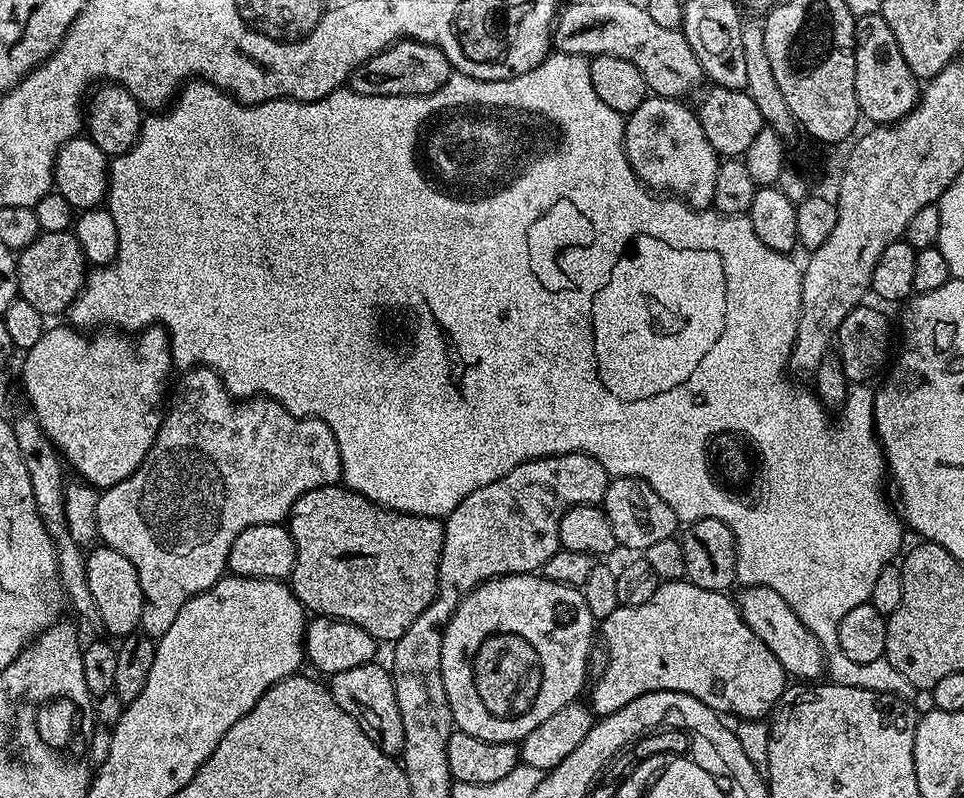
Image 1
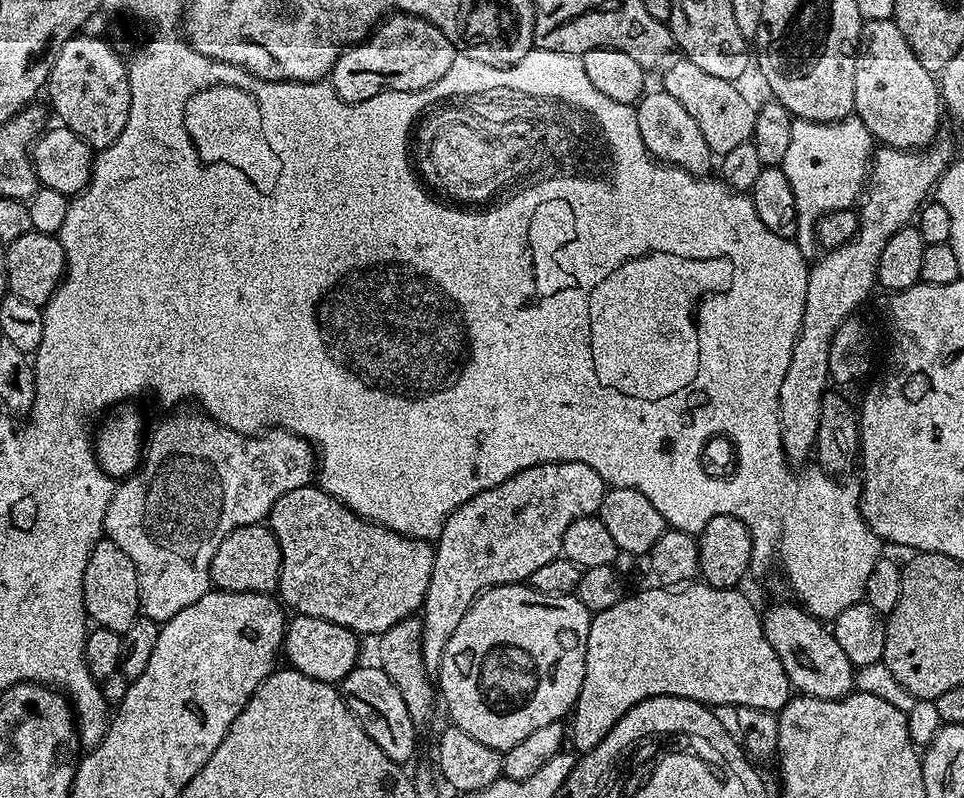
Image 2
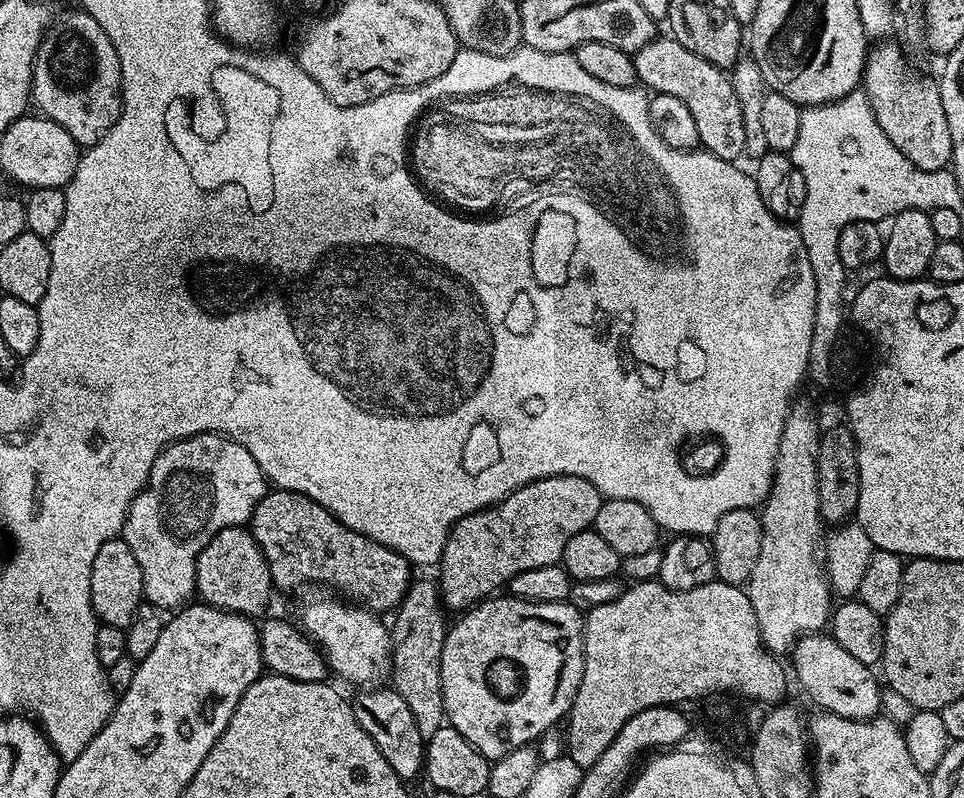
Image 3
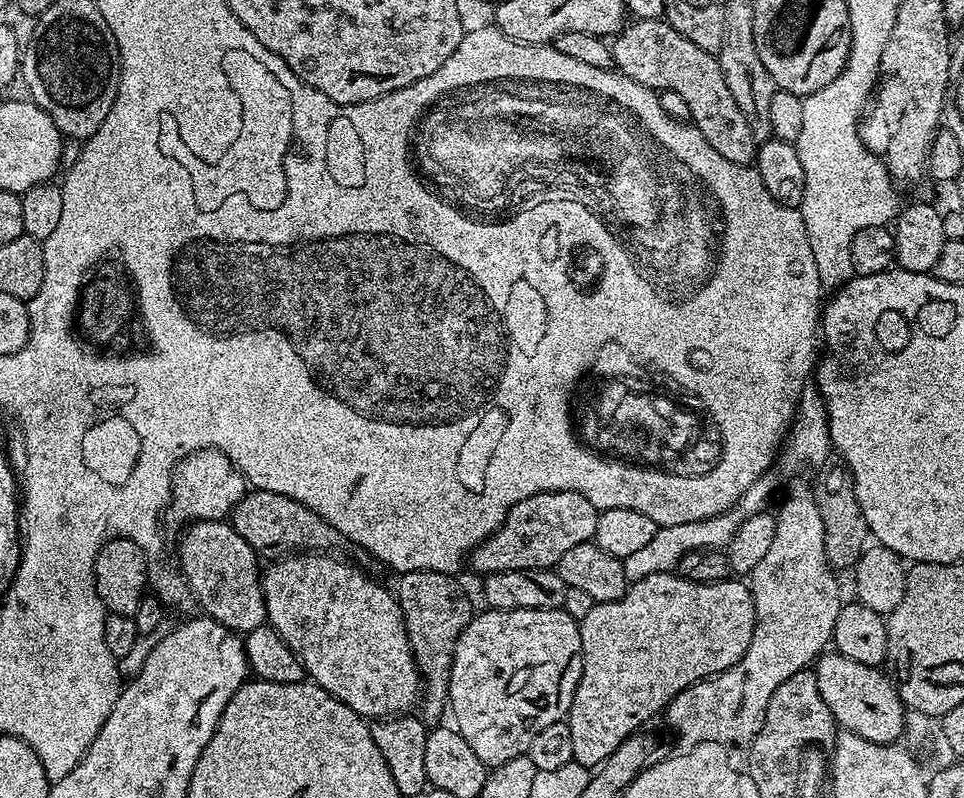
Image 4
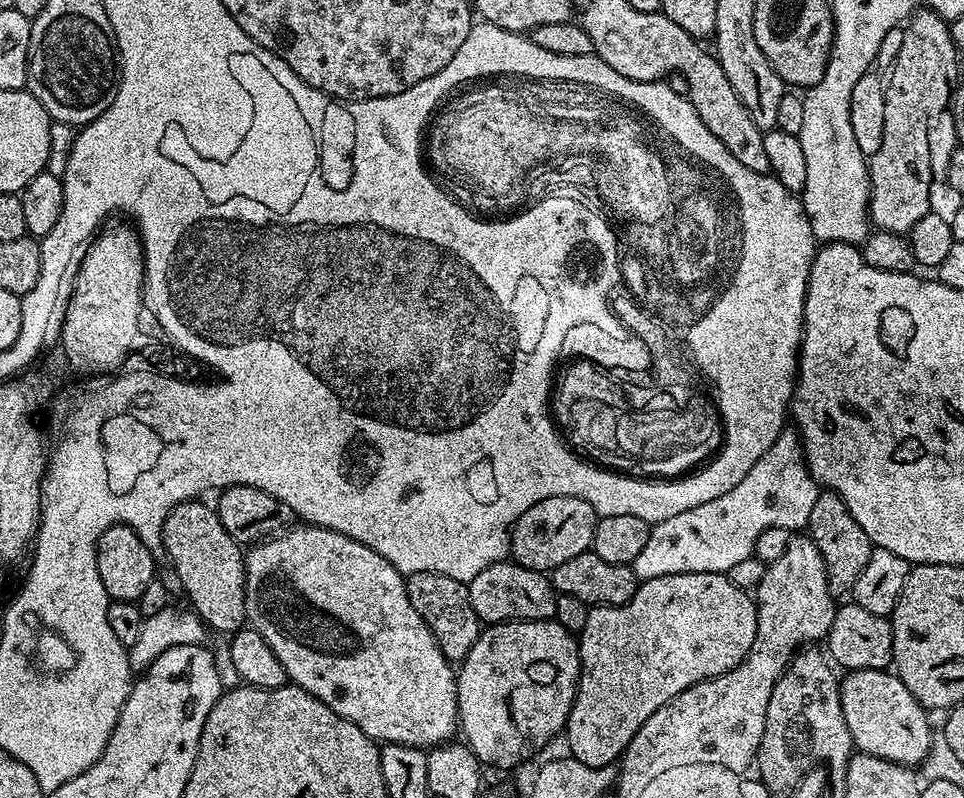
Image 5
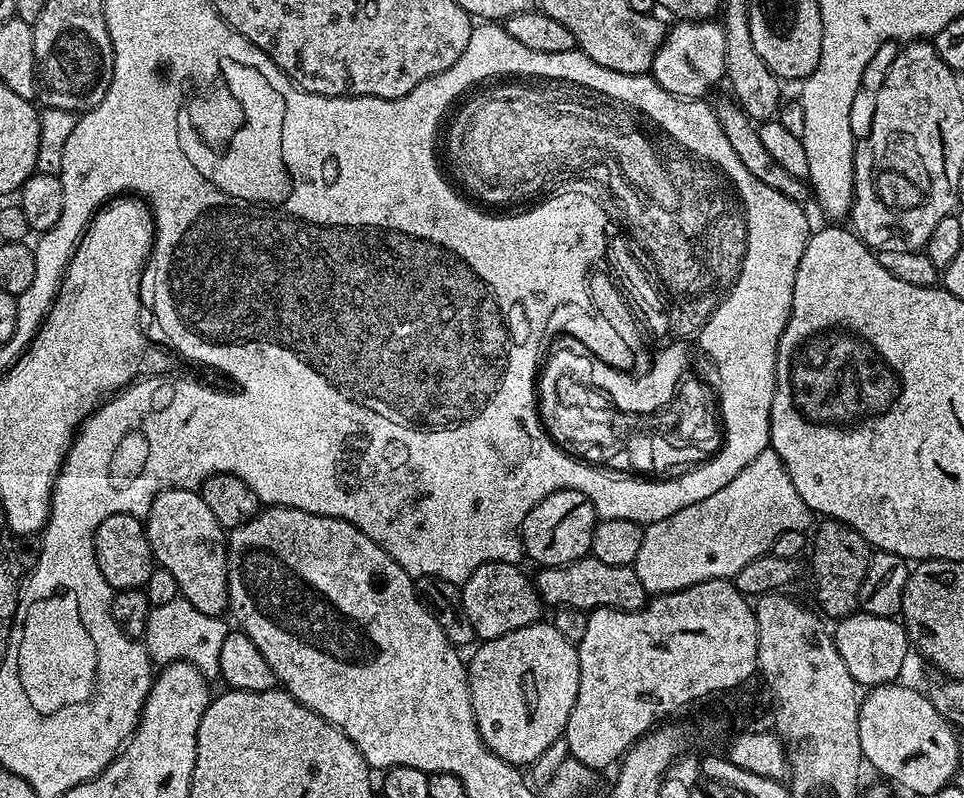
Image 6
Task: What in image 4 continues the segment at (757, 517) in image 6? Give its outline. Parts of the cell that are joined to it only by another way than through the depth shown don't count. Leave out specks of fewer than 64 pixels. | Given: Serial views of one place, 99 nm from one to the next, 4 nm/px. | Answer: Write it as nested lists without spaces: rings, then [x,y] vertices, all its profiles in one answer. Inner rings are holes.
[[[809,382],[804,385],[802,394],[798,398],[796,412],[792,415],[792,427],[788,429],[788,435],[772,467],[752,483],[750,490],[746,490],[742,494],[736,507],[709,520],[682,522],[678,526],[666,526],[665,528],[657,527],[654,538],[650,538],[649,544],[644,549],[636,551],[635,554],[630,554],[623,561],[626,578],[631,582],[646,578],[650,574],[673,571],[687,552],[727,549],[738,526],[746,517],[765,511],[769,507],[768,499],[780,487],[783,489],[789,481],[796,478],[791,478],[791,476],[796,476],[799,472],[806,471],[807,468],[809,470],[821,468],[824,461],[829,459],[831,448],[832,440],[828,437],[828,411],[824,405],[824,395],[815,383]]]

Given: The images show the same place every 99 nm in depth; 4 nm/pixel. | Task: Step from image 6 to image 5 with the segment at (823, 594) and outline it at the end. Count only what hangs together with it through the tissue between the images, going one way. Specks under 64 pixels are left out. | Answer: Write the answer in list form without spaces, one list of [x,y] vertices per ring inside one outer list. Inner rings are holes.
[[[829,490],[821,491],[818,502],[814,502],[806,532],[818,546],[818,554],[822,554],[832,595],[837,598],[847,597],[858,574],[862,574],[866,562],[870,562],[874,547],[872,539],[866,534],[866,530],[862,530],[862,526],[858,526],[858,522],[854,522],[854,514],[846,510],[846,502],[842,502],[840,495]]]

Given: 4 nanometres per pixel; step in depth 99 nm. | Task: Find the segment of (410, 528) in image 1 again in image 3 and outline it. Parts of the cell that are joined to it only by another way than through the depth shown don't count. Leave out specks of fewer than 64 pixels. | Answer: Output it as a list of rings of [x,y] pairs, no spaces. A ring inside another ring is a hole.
[[[270,490],[258,502],[250,521],[252,537],[258,542],[270,566],[273,585],[284,592],[300,588],[303,584],[329,584],[341,597],[349,598],[377,614],[391,613],[400,607],[414,579],[413,565],[402,554],[350,530],[334,514],[327,512],[318,502],[297,492]]]

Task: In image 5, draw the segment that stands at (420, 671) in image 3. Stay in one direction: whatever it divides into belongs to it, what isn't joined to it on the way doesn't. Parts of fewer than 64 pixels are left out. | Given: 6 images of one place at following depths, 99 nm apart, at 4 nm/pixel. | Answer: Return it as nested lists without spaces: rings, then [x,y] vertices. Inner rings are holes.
[[[416,572],[405,579],[404,585],[410,598],[410,606],[414,606],[418,614],[422,614],[442,654],[449,662],[463,661],[482,631],[482,621],[478,614],[474,614],[474,606],[470,606],[467,584],[454,582],[454,578],[446,578],[446,574]]]

